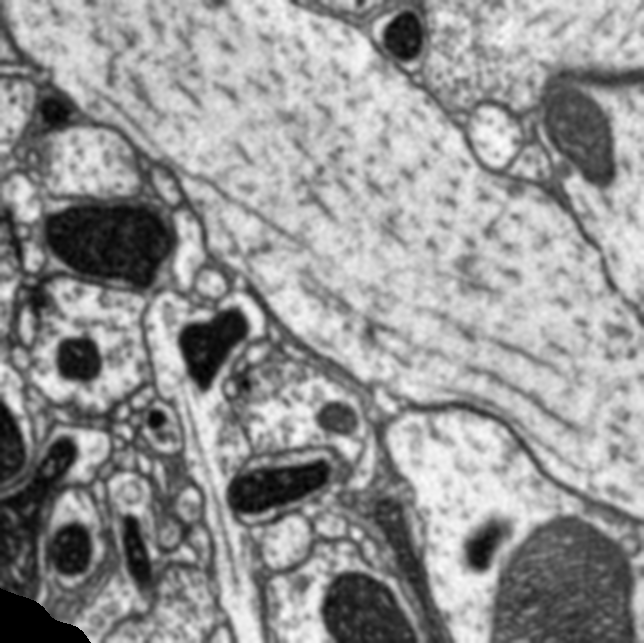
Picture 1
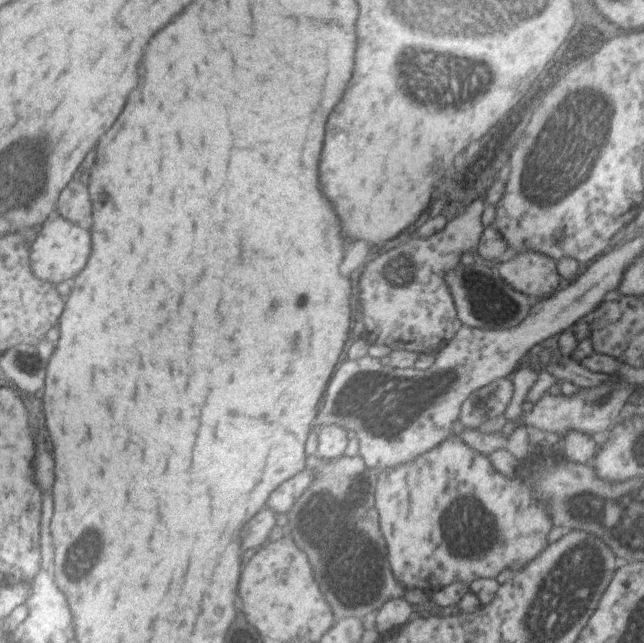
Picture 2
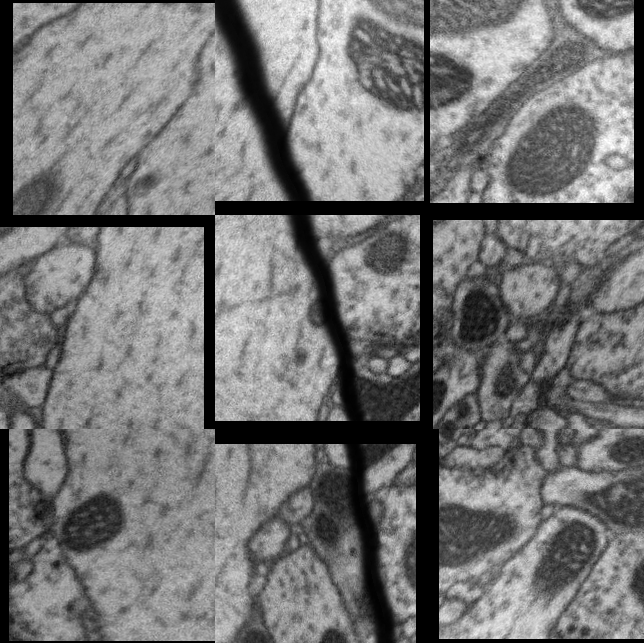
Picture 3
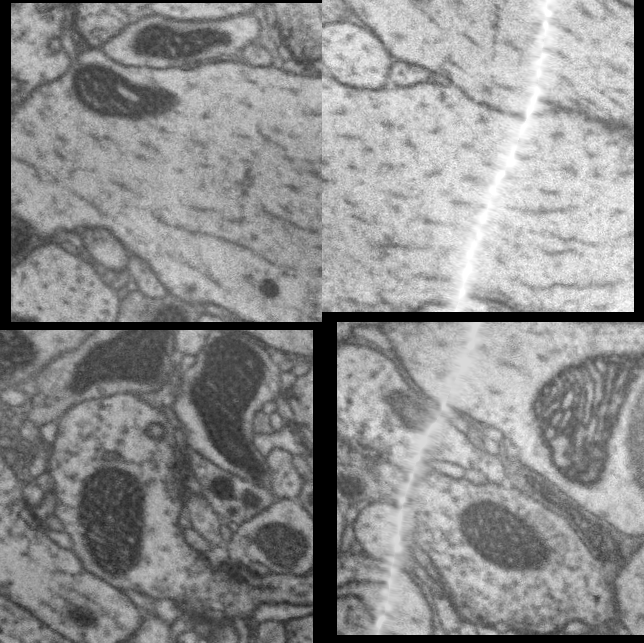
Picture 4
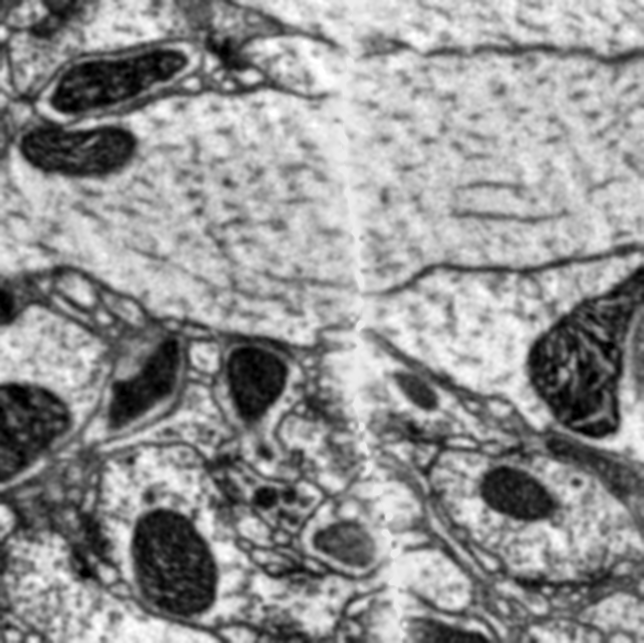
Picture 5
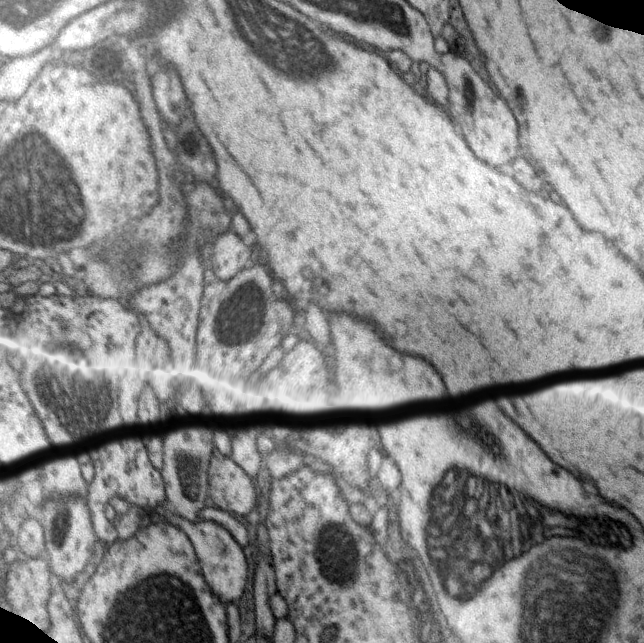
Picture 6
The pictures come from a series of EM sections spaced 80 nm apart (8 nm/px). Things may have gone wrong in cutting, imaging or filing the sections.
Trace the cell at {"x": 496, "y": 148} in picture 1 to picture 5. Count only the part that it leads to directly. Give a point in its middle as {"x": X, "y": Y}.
{"x": 305, "y": 65}

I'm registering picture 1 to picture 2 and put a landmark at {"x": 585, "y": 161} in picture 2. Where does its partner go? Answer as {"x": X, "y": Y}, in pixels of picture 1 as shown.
{"x": 348, "y": 632}

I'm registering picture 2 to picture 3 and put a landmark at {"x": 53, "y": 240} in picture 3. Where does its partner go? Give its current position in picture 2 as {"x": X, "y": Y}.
{"x": 44, "y": 219}

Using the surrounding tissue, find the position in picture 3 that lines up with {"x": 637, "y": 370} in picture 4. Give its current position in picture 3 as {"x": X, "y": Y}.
{"x": 360, "y": 8}

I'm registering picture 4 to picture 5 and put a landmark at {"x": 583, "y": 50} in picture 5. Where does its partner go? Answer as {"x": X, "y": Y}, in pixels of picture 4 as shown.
{"x": 626, "y": 107}

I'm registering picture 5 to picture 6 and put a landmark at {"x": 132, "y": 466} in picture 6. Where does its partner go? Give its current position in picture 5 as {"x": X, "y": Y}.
{"x": 309, "y": 602}

